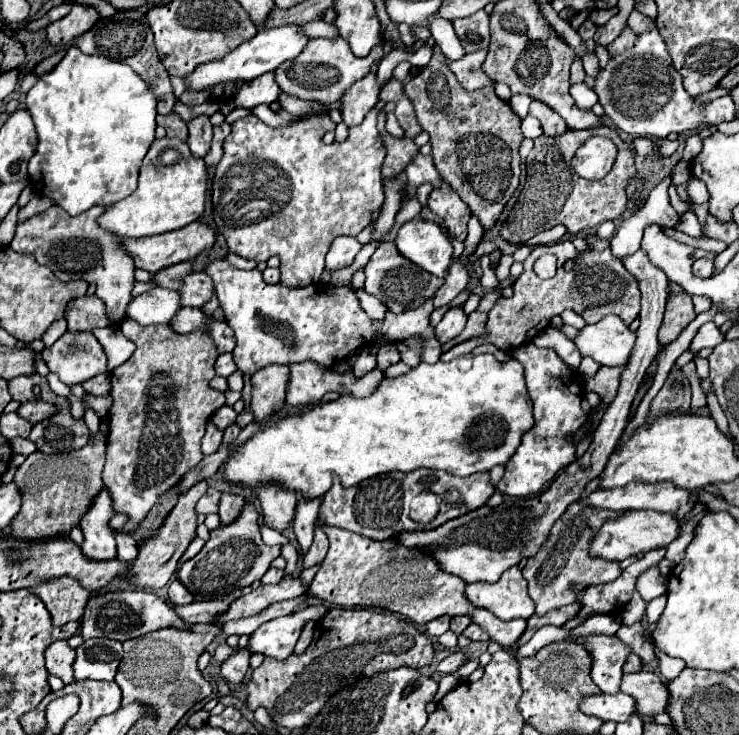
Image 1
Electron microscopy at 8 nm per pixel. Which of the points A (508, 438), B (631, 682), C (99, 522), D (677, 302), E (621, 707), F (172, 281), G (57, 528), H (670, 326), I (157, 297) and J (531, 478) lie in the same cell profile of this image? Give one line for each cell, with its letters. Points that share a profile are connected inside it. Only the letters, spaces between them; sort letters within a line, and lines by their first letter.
A
B
C
D H
E
F
G
I
J

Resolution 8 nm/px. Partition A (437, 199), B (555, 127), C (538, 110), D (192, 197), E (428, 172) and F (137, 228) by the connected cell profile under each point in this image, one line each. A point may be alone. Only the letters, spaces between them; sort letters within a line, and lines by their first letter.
A
B C
D F
E

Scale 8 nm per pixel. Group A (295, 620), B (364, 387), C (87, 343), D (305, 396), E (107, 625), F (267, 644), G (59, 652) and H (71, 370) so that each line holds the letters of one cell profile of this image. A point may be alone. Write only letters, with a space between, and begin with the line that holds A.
A F
B D
C H
E
G

